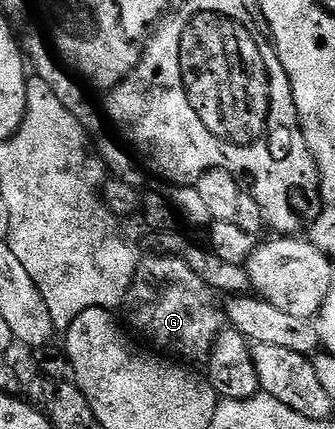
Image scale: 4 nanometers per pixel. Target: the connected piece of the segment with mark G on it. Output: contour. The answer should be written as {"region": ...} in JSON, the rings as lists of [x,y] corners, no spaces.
{"region":[[[158,254],[156,258],[142,258],[137,264],[127,296],[130,325],[153,346],[150,348],[166,356],[190,364],[208,360],[227,323],[219,303],[213,300],[216,299],[214,292],[191,273],[182,259],[165,254]]]}

